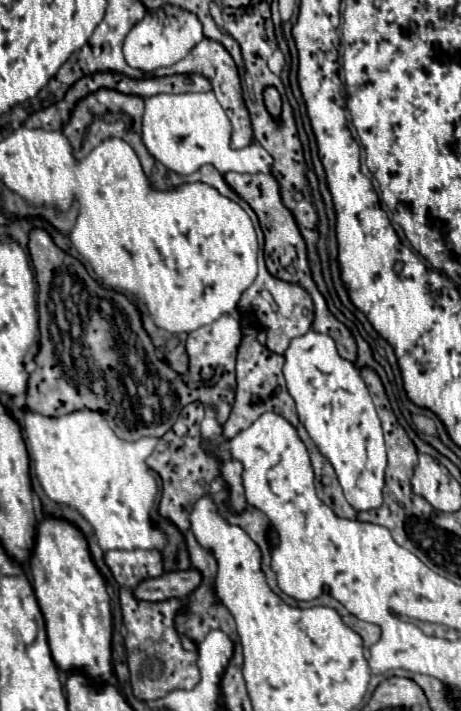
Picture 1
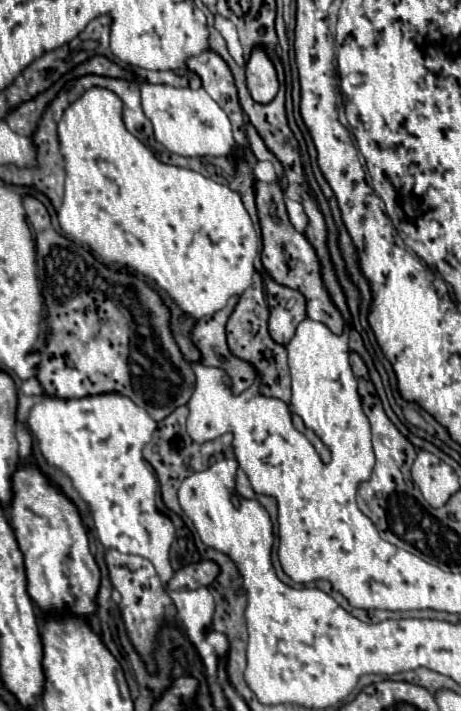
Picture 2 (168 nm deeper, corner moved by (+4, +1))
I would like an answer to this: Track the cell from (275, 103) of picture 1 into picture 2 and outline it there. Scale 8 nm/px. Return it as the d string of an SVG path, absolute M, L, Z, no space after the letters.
M255 49L245 71L247 71L247 87L251 97L263 105L273 101L279 89L279 81L267 53L261 49Z

